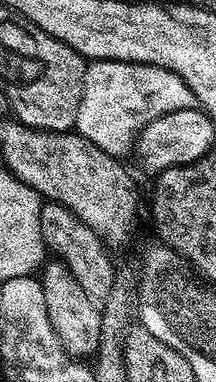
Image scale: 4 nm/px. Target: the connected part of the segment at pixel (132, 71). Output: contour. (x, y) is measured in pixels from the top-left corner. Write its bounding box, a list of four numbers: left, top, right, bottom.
[75,61,196,158]

